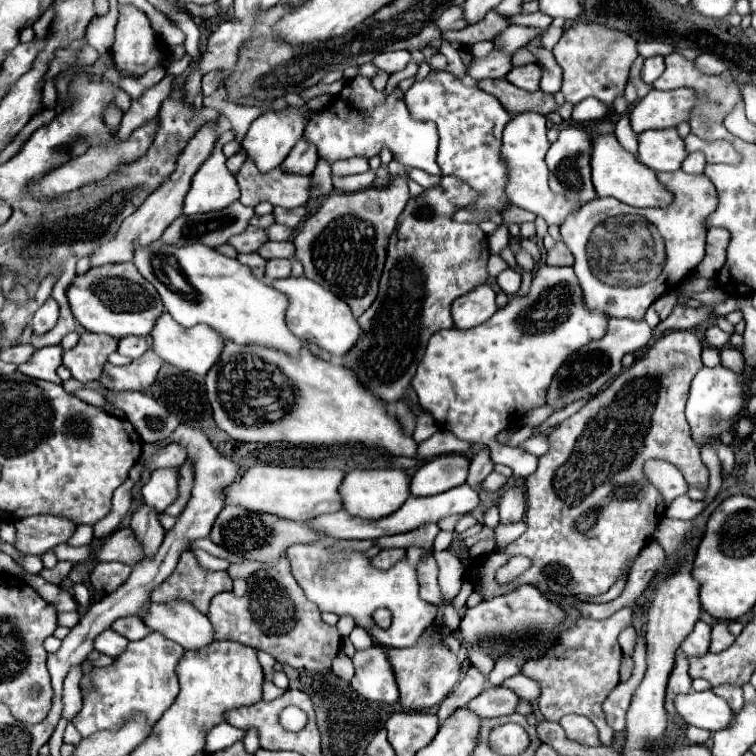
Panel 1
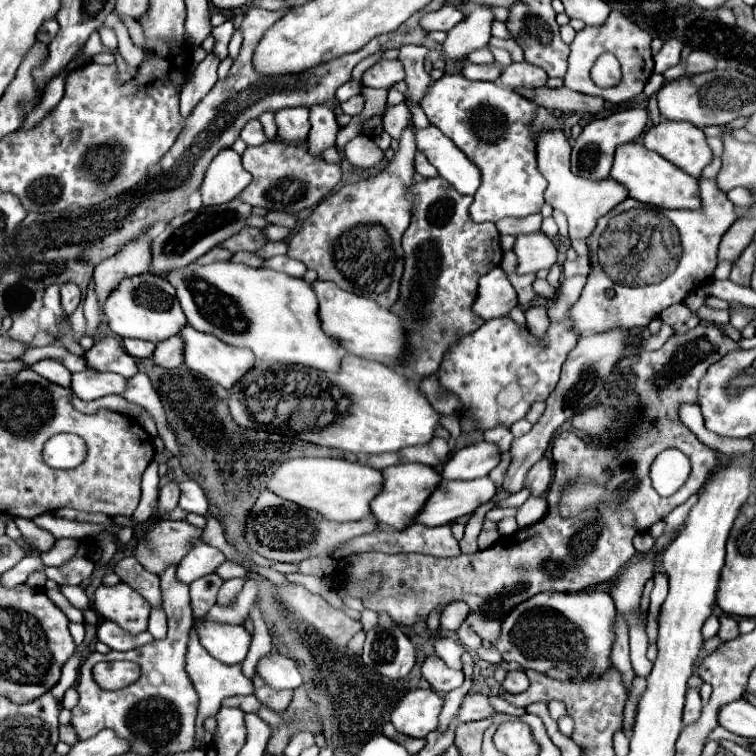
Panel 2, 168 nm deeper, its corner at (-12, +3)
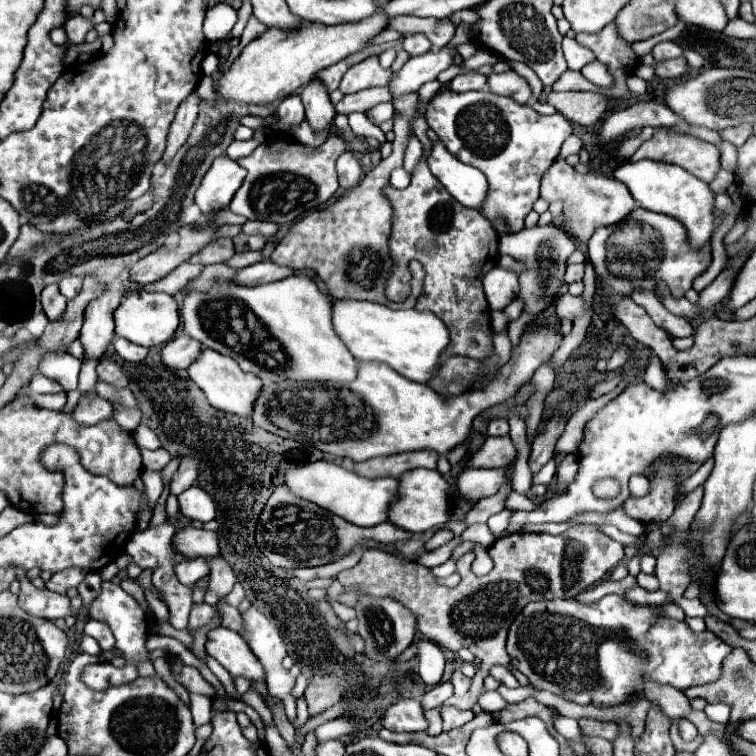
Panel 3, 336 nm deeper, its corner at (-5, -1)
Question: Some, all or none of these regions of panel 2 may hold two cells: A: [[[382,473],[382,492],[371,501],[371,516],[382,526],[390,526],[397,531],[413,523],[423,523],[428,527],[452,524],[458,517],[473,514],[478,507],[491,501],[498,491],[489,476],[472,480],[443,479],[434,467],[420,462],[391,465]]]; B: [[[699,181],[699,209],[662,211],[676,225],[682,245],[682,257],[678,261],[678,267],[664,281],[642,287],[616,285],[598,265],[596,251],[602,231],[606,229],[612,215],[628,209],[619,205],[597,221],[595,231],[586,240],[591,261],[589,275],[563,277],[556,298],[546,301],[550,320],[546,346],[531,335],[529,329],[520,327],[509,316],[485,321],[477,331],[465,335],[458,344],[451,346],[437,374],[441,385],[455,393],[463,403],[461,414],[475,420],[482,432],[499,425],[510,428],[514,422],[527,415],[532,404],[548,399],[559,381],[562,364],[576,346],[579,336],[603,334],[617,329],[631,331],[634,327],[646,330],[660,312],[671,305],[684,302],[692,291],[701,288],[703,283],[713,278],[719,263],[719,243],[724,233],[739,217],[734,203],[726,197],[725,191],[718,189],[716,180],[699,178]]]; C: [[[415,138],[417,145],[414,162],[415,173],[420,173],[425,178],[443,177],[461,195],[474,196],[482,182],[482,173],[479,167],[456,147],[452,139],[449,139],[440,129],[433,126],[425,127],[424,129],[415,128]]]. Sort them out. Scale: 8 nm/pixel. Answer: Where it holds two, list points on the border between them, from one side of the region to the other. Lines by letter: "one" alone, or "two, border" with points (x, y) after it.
A: two, border (443, 479), (433, 490), (423, 508), (415, 517), (415, 522)
B: two, border (587, 276), (579, 296), (567, 311), (570, 327), (578, 336)
C: two, border (417, 150), (436, 169), (439, 175)

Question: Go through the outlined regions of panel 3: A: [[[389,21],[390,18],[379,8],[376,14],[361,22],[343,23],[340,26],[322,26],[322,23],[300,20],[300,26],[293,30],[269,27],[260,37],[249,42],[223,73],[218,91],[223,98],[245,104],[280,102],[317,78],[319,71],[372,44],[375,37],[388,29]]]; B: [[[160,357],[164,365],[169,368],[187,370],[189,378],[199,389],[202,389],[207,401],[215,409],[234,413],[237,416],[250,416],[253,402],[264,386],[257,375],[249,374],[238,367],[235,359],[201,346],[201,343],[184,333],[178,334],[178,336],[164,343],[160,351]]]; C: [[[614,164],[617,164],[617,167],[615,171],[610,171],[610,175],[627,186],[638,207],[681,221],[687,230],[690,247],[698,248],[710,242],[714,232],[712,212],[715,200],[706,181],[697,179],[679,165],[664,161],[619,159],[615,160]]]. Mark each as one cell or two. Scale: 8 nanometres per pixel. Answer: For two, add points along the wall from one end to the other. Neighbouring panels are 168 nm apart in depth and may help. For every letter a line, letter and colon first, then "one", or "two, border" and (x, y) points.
A: one
B: two, border (202, 346), (197, 357), (186, 369)
C: one

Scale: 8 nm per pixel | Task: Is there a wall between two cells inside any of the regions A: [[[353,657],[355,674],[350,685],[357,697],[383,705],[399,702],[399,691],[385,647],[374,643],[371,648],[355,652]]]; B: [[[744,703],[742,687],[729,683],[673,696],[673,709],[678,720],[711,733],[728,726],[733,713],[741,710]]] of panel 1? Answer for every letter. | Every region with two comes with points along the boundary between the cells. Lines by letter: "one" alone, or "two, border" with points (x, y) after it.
A: one
B: two, border (712, 688), (723, 699), (733, 712)

